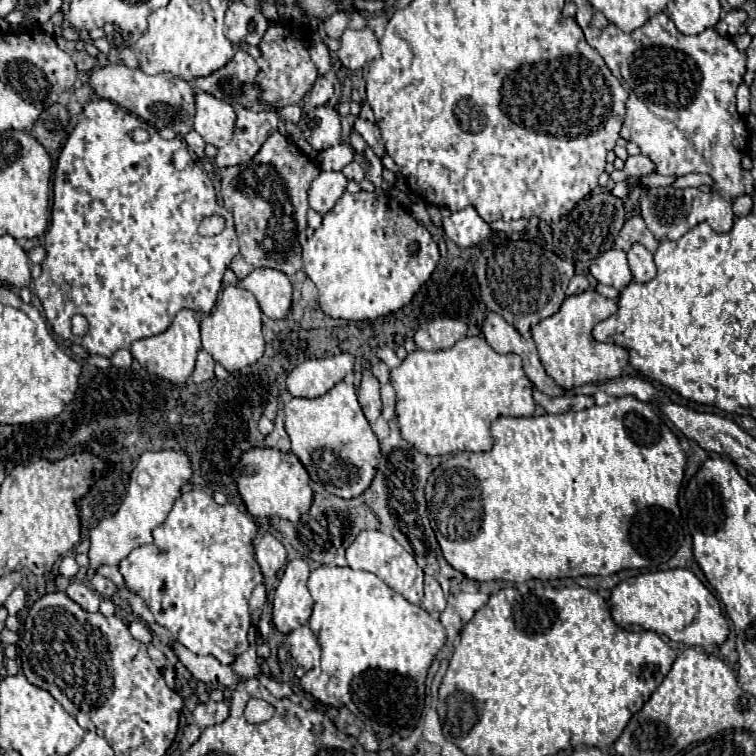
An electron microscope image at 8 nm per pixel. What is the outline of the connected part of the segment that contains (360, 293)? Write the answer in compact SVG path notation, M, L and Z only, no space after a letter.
M377 189L373 193L343 193L333 211L323 215L323 225L303 247L303 271L319 289L319 305L329 317L363 321L389 315L407 305L421 285L431 277L439 261L439 247L425 225L415 221L401 205L391 207L391 199Z

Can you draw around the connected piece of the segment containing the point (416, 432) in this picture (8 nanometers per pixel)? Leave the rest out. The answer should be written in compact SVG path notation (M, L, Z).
M465 337L455 343L451 349L443 351L423 351L417 349L407 355L407 359L391 369L391 385L397 393L397 423L401 435L415 449L425 455L447 455L459 451L489 451L491 441L491 423L501 415L513 417L531 417L535 413L533 401L533 383L527 379L521 357L515 353L501 355L497 353L483 337Z

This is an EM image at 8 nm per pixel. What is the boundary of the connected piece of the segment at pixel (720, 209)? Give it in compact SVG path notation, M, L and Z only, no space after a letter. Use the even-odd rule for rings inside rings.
M657 187L647 189L641 197L641 217L647 223L649 231L655 235L657 241L665 239L679 239L697 223L707 221L715 233L727 233L733 227L733 209L727 199L719 193L703 193L699 189L673 189L673 187Z

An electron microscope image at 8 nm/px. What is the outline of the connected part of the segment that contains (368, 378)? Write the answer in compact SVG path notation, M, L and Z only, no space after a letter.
M365 371L357 395L359 395L359 403L363 407L363 413L371 423L375 423L375 419L381 415L381 393L379 393L379 389L381 389L379 379L373 377L369 371Z

